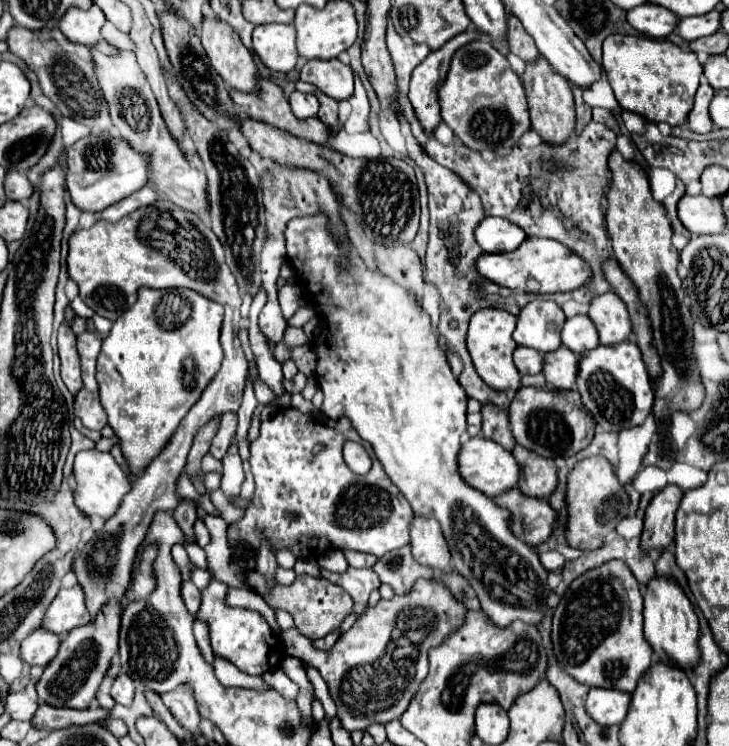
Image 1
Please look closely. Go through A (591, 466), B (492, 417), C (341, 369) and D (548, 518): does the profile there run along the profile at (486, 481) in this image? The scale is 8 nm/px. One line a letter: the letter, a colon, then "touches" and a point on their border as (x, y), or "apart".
A: apart
B: touches (496, 442)
C: touches (462, 475)
D: touches (506, 491)

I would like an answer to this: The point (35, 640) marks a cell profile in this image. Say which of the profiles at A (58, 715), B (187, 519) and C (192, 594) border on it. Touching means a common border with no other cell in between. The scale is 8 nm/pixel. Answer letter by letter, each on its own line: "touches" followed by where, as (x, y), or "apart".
A: apart
B: apart
C: apart

